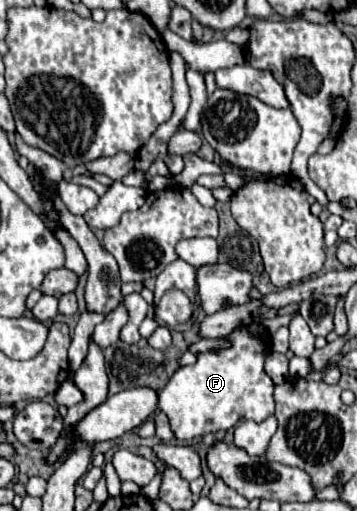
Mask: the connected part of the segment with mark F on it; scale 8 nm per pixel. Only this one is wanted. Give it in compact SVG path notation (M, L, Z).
M249 323L237 325L227 337L231 347L223 347L217 351L205 351L197 353L197 361L189 367L181 367L173 373L169 383L159 391L159 409L169 417L171 429L177 439L191 441L195 437L203 437L207 433L219 431L219 429L231 429L239 421L263 421L273 415L275 401L273 401L273 387L275 383L265 371L265 361L269 355L269 343L251 329Z

